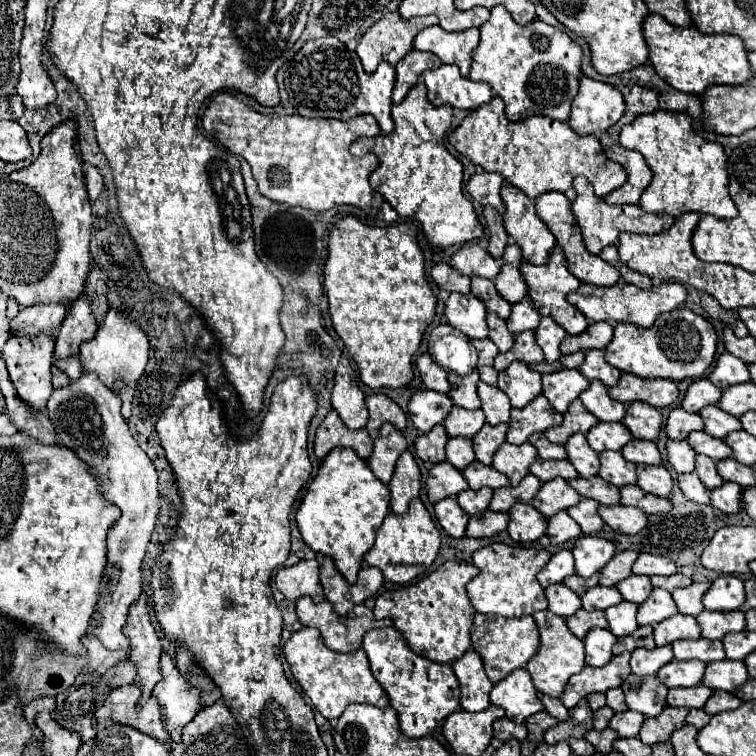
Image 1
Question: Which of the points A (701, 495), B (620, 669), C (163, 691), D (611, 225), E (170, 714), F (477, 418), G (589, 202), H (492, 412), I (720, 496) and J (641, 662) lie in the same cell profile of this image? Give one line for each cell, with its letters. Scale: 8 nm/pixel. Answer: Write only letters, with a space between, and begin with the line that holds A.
A
B
C E
D G
F
H
I
J

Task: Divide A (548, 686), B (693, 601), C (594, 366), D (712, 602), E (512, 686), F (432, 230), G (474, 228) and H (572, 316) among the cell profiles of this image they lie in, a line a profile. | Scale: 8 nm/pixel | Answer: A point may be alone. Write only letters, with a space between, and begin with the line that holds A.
A
B
C
D
E
F G
H

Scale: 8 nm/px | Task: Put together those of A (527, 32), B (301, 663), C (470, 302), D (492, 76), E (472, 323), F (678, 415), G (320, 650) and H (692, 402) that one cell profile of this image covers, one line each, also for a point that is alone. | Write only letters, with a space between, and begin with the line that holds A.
A D
B G
C E
F
H

